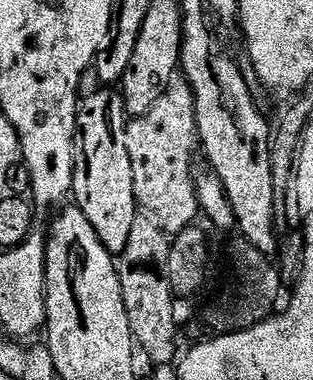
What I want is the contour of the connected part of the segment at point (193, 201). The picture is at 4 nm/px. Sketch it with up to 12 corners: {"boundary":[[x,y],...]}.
{"boundary":[[195,96],[125,125],[135,199],[164,234],[200,216]]}

